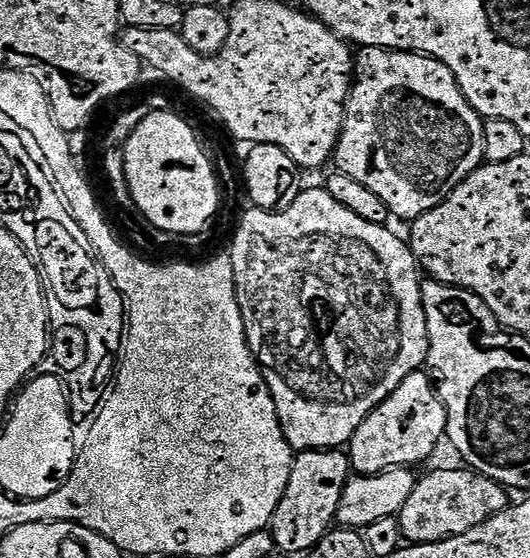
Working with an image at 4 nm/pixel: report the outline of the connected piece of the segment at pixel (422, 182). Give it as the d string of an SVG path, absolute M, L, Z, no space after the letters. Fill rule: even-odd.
M366 48L356 57L355 79L345 118L345 129L341 132L341 141L337 144L335 153L335 164L338 164L340 171L346 176L355 178L355 182L363 182L373 194L378 196L383 203L388 206L390 213L394 217L402 216L406 222L418 220L423 214L427 214L431 209L437 208L443 201L453 195L453 191L469 177L475 169L486 163L485 159L485 120L473 109L471 102L463 94L463 90L458 86L457 79L451 74L451 70L431 56L422 56L416 52L395 52L387 48ZM373 152L381 152L381 172L377 180L381 184L373 181Z

